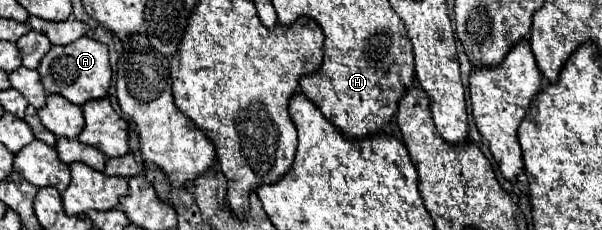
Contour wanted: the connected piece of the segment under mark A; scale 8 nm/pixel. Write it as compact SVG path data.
M83 36L67 46L53 46L43 56L37 70L41 74L41 82L47 94L59 94L77 106L85 104L87 100L105 98L111 86L111 64L107 46L89 36Z

